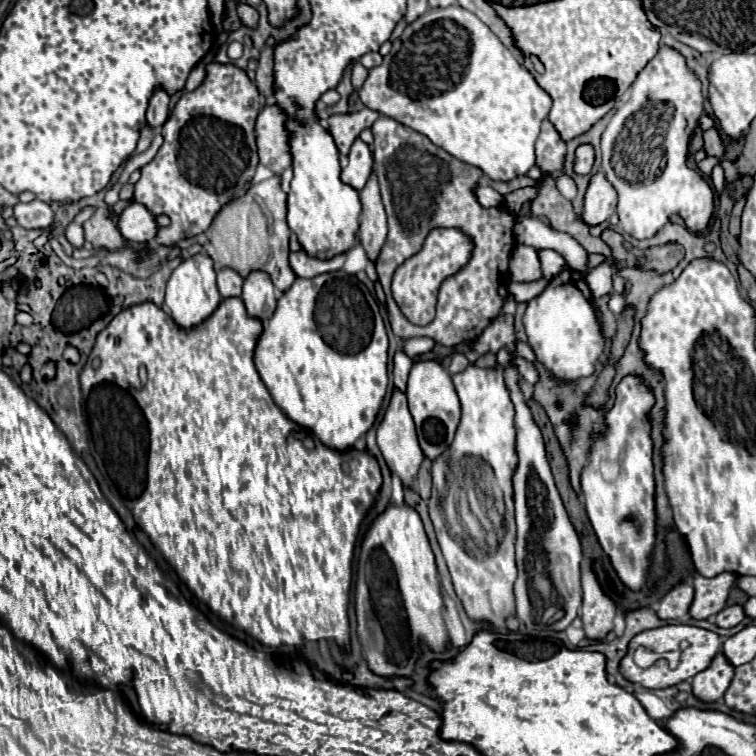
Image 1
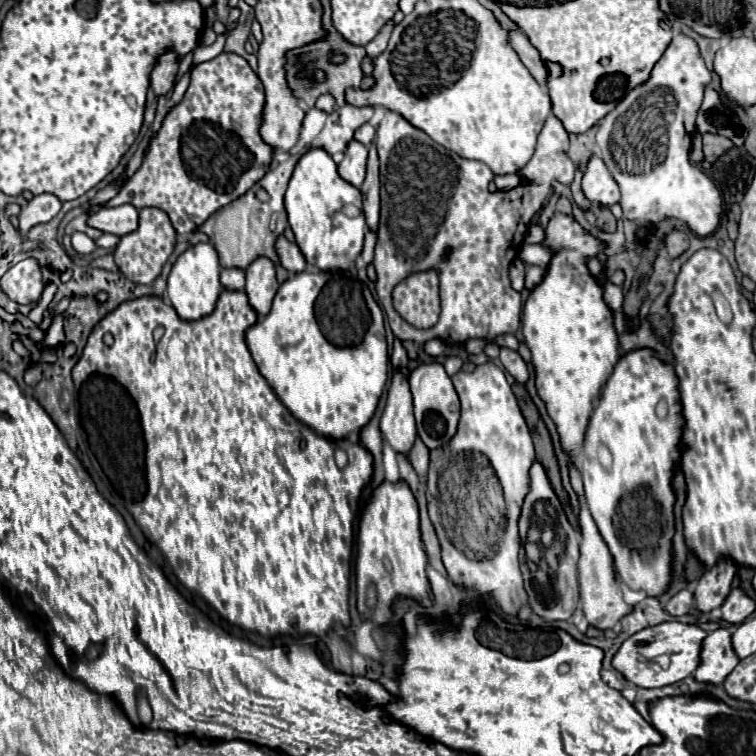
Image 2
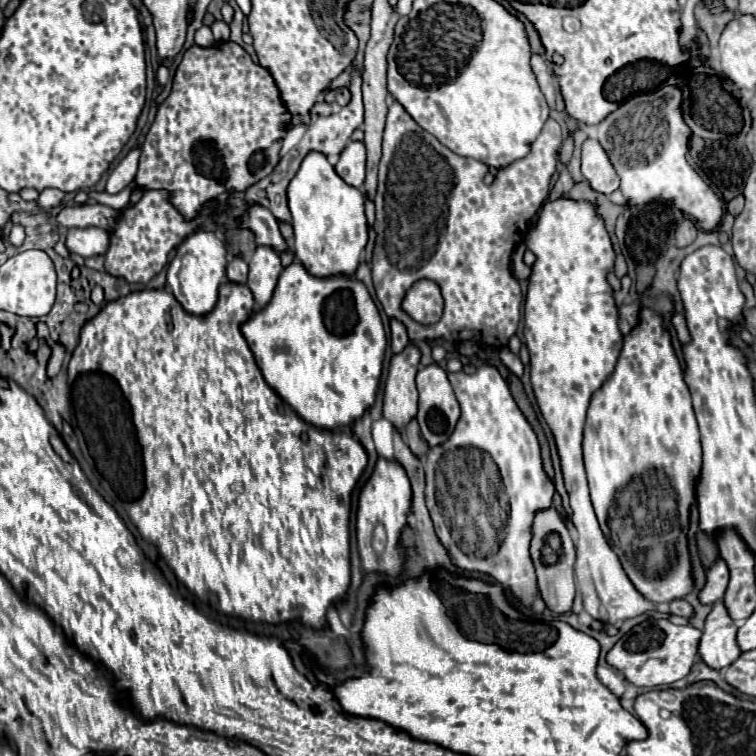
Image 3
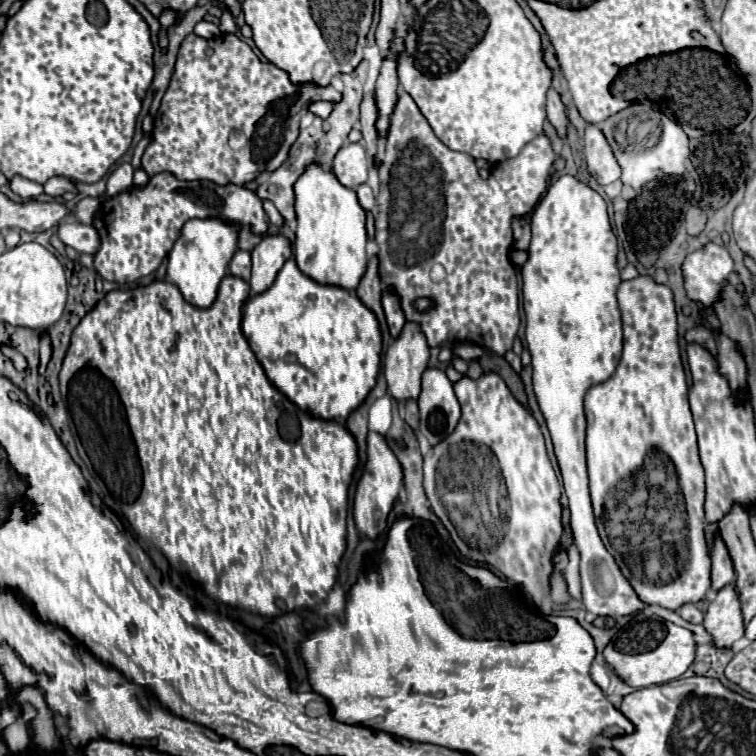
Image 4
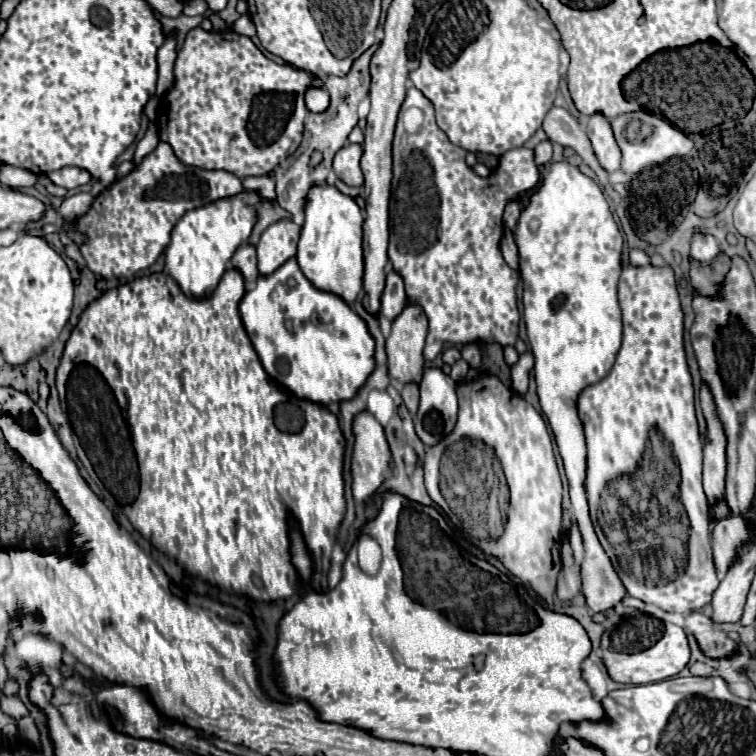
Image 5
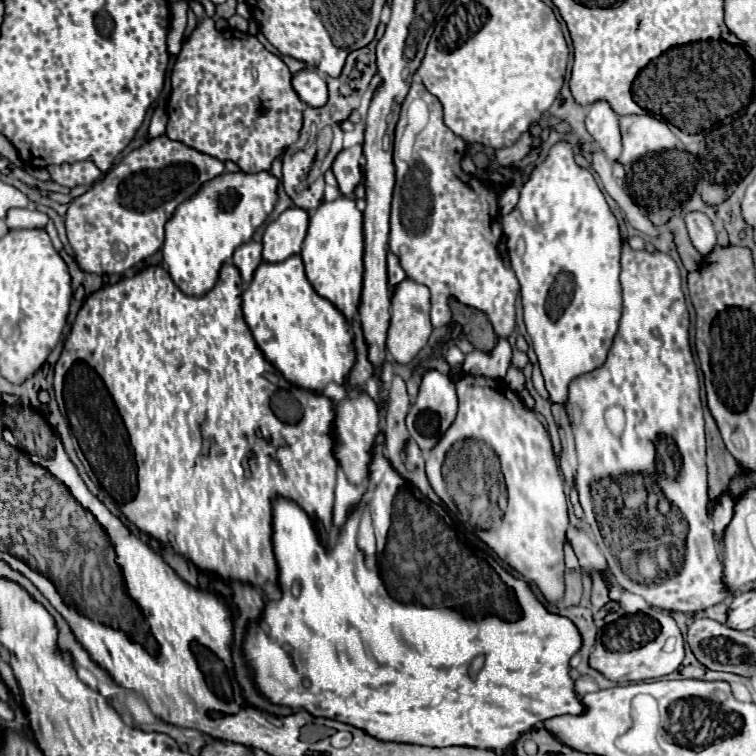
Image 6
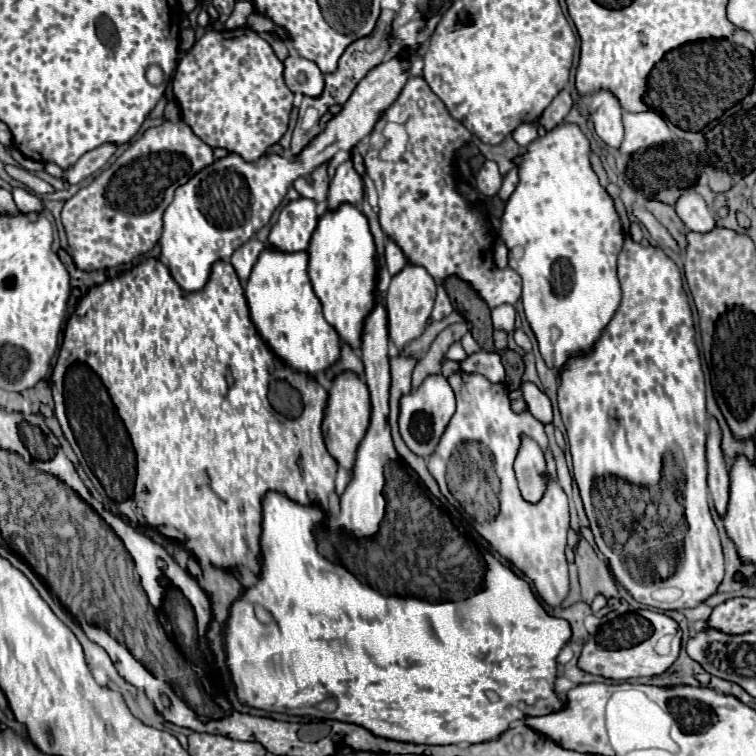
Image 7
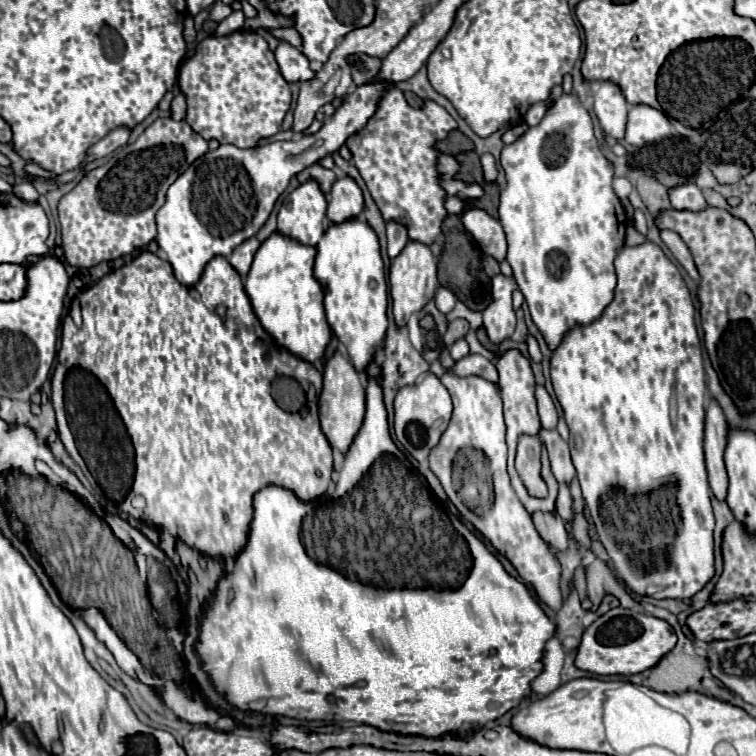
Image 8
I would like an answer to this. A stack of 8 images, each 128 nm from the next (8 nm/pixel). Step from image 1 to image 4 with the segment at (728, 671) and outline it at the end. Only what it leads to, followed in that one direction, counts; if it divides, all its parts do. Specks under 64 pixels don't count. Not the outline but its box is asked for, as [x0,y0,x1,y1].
[704,584,744,648]

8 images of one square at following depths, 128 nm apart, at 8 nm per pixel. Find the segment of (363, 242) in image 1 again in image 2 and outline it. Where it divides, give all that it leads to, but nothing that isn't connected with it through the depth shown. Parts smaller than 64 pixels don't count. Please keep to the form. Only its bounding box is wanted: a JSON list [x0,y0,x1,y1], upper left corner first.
[360,144,380,232]

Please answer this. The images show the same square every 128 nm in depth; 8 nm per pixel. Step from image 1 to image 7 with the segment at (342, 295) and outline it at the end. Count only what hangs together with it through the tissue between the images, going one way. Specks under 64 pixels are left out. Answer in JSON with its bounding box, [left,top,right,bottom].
[244,248,340,376]

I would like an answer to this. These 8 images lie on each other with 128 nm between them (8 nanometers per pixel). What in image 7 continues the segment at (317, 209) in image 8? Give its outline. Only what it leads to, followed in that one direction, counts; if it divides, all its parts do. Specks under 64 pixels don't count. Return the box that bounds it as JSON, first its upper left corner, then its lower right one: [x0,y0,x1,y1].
[268,198,316,252]

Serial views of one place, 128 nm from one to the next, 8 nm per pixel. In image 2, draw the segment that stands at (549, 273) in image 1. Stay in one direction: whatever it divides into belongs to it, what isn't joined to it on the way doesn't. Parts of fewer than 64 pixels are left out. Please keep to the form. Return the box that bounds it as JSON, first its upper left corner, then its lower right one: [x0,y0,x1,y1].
[520,244,552,270]

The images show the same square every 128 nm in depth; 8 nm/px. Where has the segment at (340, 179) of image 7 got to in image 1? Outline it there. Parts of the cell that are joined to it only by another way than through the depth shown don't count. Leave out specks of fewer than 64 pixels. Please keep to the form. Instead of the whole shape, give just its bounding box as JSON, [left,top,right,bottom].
[342,138,372,190]

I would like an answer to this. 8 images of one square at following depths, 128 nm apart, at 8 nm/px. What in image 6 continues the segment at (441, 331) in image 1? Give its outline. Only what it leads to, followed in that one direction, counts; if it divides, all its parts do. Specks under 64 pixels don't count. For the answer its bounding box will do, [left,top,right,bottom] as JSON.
[388,78,520,338]

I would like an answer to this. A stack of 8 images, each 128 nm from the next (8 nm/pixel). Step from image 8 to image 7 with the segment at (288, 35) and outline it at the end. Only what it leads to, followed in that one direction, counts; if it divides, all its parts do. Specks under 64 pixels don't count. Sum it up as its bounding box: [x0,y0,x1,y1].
[246,12,288,40]

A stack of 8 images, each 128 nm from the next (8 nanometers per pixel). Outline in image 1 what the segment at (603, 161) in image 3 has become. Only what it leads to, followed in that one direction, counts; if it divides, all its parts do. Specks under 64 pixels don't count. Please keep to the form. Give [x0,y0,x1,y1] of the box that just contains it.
[582,174,616,226]

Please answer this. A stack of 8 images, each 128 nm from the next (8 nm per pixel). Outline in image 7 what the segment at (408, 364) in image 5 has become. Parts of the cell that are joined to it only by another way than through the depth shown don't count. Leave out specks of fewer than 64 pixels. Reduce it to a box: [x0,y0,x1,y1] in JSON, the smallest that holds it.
[386,264,436,352]

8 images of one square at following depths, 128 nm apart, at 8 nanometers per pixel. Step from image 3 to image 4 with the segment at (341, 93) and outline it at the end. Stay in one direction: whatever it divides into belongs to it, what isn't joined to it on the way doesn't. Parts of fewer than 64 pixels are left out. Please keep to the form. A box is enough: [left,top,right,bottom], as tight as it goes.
[142,34,342,186]

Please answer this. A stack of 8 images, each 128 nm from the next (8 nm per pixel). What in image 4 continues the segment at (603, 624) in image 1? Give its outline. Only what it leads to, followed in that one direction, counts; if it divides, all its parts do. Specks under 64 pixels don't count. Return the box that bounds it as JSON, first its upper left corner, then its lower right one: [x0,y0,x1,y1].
[522,176,646,618]

